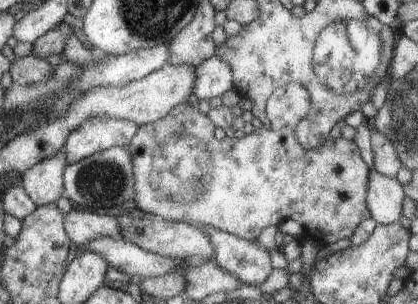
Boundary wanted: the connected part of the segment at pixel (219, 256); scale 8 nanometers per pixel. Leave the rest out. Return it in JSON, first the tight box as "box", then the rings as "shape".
{"box":[204,225,272,286],"shape":[[[204,225],[215,251],[214,261],[247,285],[261,286],[272,271],[271,256],[256,242]]]}

